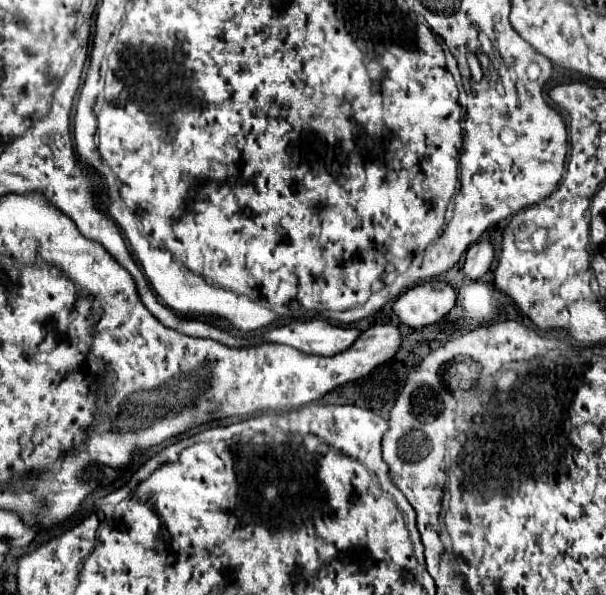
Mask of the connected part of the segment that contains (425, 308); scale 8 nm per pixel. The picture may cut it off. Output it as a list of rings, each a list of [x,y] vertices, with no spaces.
[[[437,282],[435,284],[419,284],[409,288],[405,294],[397,298],[393,304],[393,312],[397,318],[411,326],[427,326],[441,320],[455,306],[455,292],[451,286]]]

